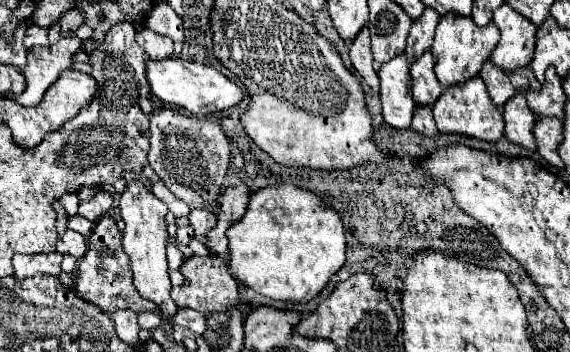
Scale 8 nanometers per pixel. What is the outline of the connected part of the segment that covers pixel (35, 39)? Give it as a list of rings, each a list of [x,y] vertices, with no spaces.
[[[33,24],[33,26],[27,28],[27,34],[25,34],[25,38],[23,38],[23,46],[25,46],[27,50],[37,48],[37,46],[47,46],[47,44],[49,44],[49,42],[47,42],[47,30],[45,30],[45,28],[41,28],[41,26],[37,26],[37,24]]]

